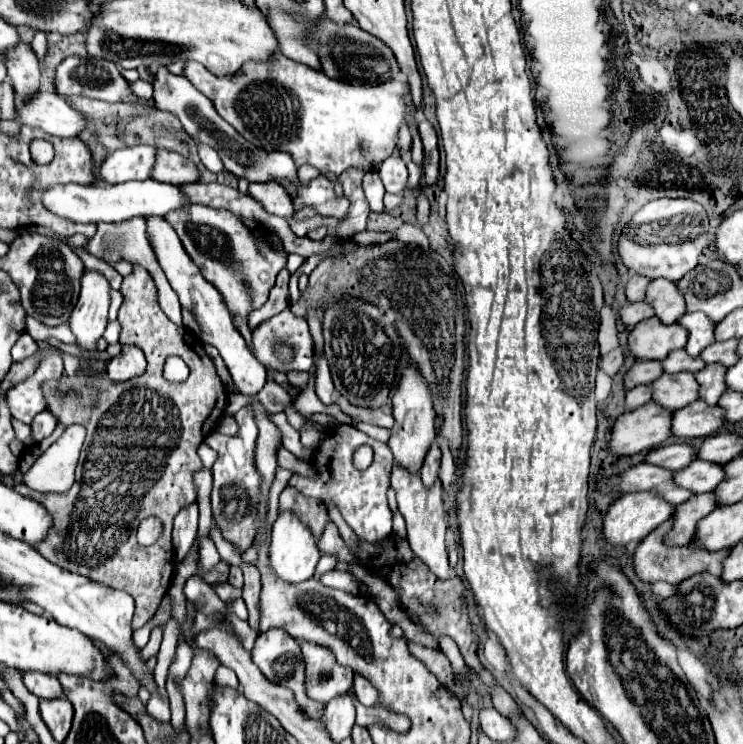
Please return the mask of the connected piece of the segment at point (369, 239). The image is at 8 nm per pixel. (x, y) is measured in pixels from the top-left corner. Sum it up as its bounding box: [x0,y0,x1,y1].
[356,231,392,245]

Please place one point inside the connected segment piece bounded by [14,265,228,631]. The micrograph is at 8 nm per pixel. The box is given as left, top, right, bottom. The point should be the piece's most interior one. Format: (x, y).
(131, 467)

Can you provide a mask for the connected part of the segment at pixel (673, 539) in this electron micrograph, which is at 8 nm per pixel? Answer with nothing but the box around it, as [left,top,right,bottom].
[666,493,718,545]

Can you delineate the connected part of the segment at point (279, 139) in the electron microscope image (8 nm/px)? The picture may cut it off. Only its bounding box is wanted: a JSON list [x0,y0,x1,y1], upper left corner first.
[184,53,416,175]

